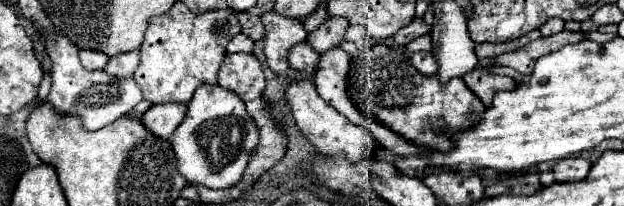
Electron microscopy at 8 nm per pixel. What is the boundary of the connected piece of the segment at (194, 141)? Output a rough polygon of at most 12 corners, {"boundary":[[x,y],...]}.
{"boundary":[[199,86],[171,148],[193,186],[235,186],[259,144],[243,100]]}

